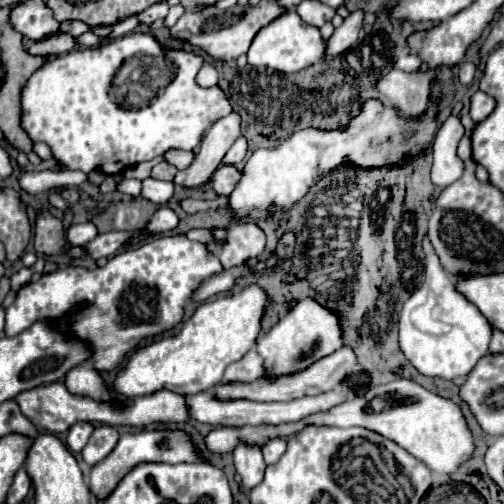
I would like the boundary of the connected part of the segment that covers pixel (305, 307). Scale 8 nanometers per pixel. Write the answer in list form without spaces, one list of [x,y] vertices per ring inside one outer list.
[[[313,298],[301,300],[285,318],[281,318],[265,336],[257,340],[257,352],[265,360],[265,368],[269,376],[299,372],[307,368],[315,360],[339,350],[345,344],[345,334],[341,326],[341,314],[319,304]]]

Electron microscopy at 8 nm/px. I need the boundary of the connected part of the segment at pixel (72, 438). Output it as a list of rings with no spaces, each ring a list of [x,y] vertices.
[[[77,422],[73,428],[69,428],[69,434],[67,434],[67,446],[69,446],[69,450],[73,448],[73,452],[81,452],[85,448],[85,444],[89,442],[93,430],[95,428],[89,422]]]

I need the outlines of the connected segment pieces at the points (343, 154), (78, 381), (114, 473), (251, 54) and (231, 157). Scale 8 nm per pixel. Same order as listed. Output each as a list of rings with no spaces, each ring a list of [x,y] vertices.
[[[369,100],[363,104],[363,110],[357,118],[353,118],[345,132],[319,132],[315,128],[295,132],[289,140],[285,140],[279,148],[273,150],[255,150],[243,172],[241,184],[233,190],[233,194],[225,200],[209,200],[205,192],[193,190],[189,192],[185,200],[181,200],[181,208],[189,214],[205,208],[223,208],[225,202],[231,204],[233,212],[237,216],[251,214],[251,218],[263,218],[267,216],[267,210],[271,204],[277,208],[277,216],[283,216],[283,212],[301,200],[305,192],[319,180],[321,174],[327,170],[351,162],[353,166],[377,166],[377,164],[397,164],[401,158],[409,152],[417,152],[425,148],[433,140],[435,132],[435,114],[433,110],[425,112],[419,118],[407,118],[407,122],[395,112],[395,108],[389,108],[381,104],[379,100]]]
[[[85,364],[85,368],[73,368],[73,372],[69,372],[69,376],[65,378],[65,386],[73,394],[93,396],[95,400],[107,400],[109,398],[105,382],[101,380],[99,372],[91,364]]]
[[[137,430],[137,432],[125,432],[121,434],[117,448],[101,460],[101,464],[91,468],[89,486],[95,496],[107,496],[113,492],[121,476],[129,472],[129,468],[141,464],[141,462],[167,462],[167,464],[179,464],[179,462],[205,462],[197,446],[193,444],[191,436],[185,430]]]
[[[285,12],[285,16],[279,16],[277,20],[273,20],[273,24],[269,24],[269,28],[263,28],[255,36],[247,52],[247,60],[251,66],[269,66],[279,72],[297,72],[323,62],[325,50],[327,42],[323,40],[317,26],[305,24],[297,12]]]
[[[241,136],[233,146],[231,146],[231,150],[227,152],[227,156],[225,156],[225,164],[241,164],[243,160],[245,160],[245,156],[247,156],[247,138],[245,136]]]

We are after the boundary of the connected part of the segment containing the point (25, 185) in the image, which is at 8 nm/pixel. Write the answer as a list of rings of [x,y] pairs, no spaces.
[[[63,168],[63,170],[43,170],[33,174],[21,174],[19,186],[29,194],[39,194],[39,192],[51,192],[51,190],[57,192],[69,186],[79,186],[85,180],[87,176],[83,172]]]

